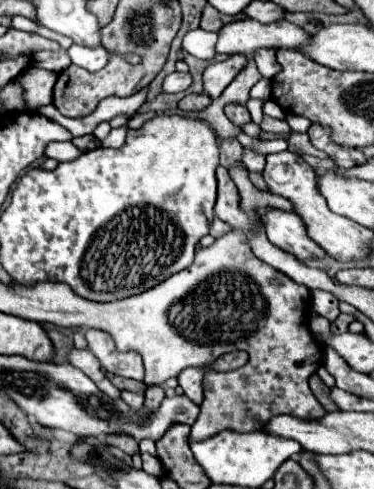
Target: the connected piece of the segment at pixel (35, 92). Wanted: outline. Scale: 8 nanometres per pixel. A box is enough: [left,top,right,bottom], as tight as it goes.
[17,69,57,109]

